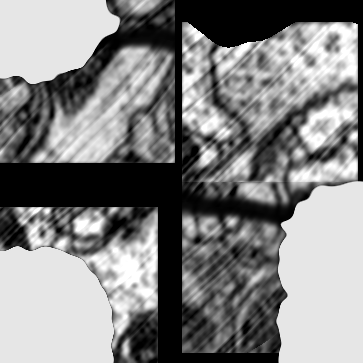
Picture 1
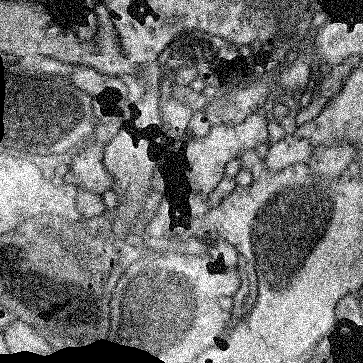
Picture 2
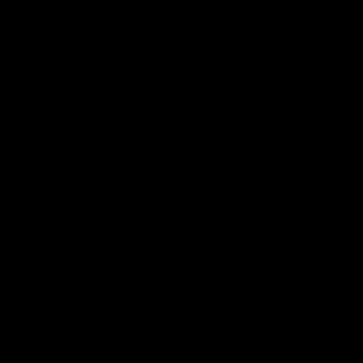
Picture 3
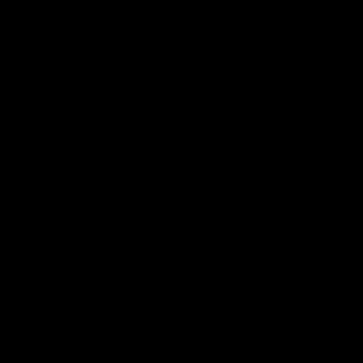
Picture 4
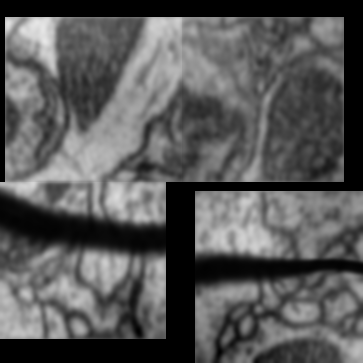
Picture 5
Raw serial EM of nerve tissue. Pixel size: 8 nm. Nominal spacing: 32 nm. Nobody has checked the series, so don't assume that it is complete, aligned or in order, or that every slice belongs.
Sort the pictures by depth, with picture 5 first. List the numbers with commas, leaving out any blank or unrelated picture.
5, 1, 2

